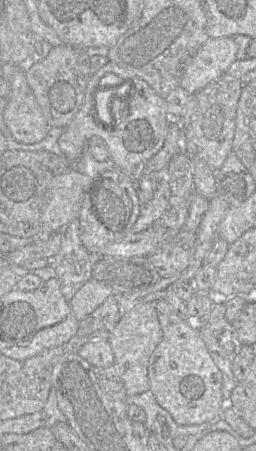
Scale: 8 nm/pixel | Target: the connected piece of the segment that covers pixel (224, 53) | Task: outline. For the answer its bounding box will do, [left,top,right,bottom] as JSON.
[179,37,237,94]

